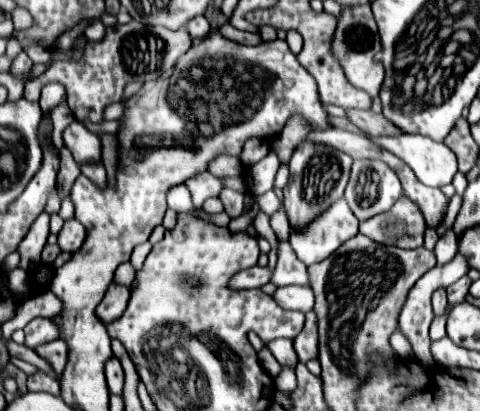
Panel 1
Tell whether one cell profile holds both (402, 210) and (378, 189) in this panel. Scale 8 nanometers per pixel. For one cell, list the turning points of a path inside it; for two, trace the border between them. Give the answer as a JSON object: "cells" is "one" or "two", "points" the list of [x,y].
{"cells":"two","points":[[359,221],[369,220],[374,216],[383,214],[384,212],[388,212],[388,210],[390,210],[390,208],[392,208],[392,206],[403,195]]}

